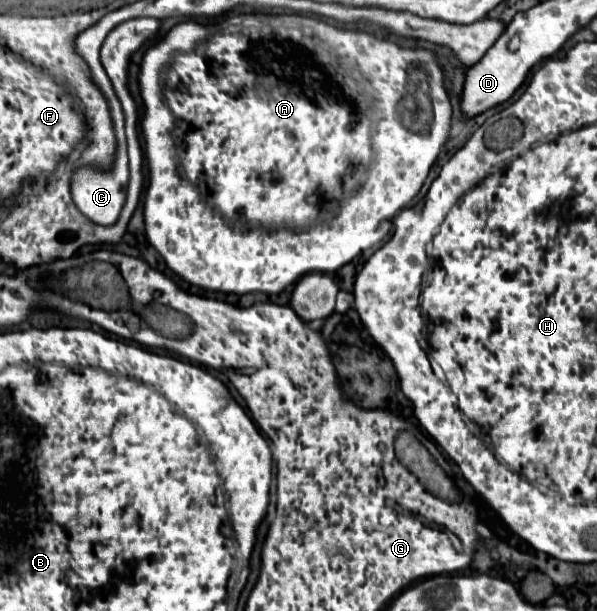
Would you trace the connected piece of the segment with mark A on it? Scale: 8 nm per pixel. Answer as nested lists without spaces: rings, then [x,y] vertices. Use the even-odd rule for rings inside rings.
[[[190,19],[186,22],[179,23],[177,27],[173,27],[159,43],[155,43],[147,53],[145,53],[145,57],[143,57],[143,63],[141,63],[141,75],[139,75],[139,85],[141,85],[141,97],[143,97],[143,105],[145,105],[145,115],[143,115],[143,123],[141,123],[141,127],[143,127],[143,137],[145,137],[145,151],[147,151],[147,161],[149,161],[149,187],[147,187],[147,191],[145,191],[145,231],[147,231],[147,239],[149,239],[149,243],[159,251],[159,255],[165,259],[165,263],[169,265],[169,269],[175,273],[175,275],[179,275],[183,281],[187,281],[189,285],[195,285],[195,287],[199,287],[199,289],[205,289],[205,291],[225,291],[225,293],[233,293],[235,291],[235,283],[233,281],[259,281],[259,291],[263,291],[263,293],[279,293],[279,291],[283,291],[287,285],[291,285],[297,277],[301,277],[301,275],[307,275],[307,273],[311,273],[311,271],[315,271],[315,273],[329,273],[329,271],[337,271],[337,269],[341,269],[345,263],[349,263],[353,257],[357,257],[361,251],[365,251],[365,249],[369,249],[369,247],[373,247],[375,243],[379,243],[387,233],[389,233],[389,229],[391,229],[391,223],[393,223],[393,217],[397,215],[397,211],[406,207],[419,193],[421,189],[421,185],[423,185],[423,181],[425,181],[425,177],[427,177],[427,173],[429,173],[429,169],[431,169],[431,165],[435,163],[435,159],[437,159],[437,155],[439,155],[439,151],[441,151],[441,145],[447,141],[447,137],[449,137],[449,127],[451,127],[451,103],[449,103],[449,97],[447,97],[447,91],[445,91],[445,87],[443,87],[443,69],[441,69],[441,65],[435,61],[435,57],[429,53],[429,51],[425,51],[425,49],[405,49],[405,47],[397,47],[395,43],[391,43],[391,41],[385,41],[385,39],[377,39],[377,37],[373,37],[373,35],[369,35],[369,33],[363,33],[363,31],[343,31],[343,29],[335,29],[335,27],[331,27],[331,25],[325,25],[325,23],[321,23],[321,21],[313,21],[311,19],[311,25],[309,25],[309,29],[313,31],[313,37],[311,35],[307,35],[303,29],[299,29],[299,27],[283,27],[283,25],[267,25],[267,27],[263,27],[261,29],[261,33],[259,35],[245,35],[245,33],[241,33],[241,35],[231,35],[231,33],[215,33],[215,35],[211,35],[209,37],[209,24],[202,24],[193,19]],[[337,57],[341,59],[341,63],[345,63],[345,65],[349,65],[349,67],[355,67],[355,69],[359,69],[361,73],[363,73],[363,77],[371,83],[371,89],[373,89],[373,97],[379,101],[379,109],[381,109],[381,119],[379,119],[379,123],[377,123],[377,127],[375,127],[375,131],[373,131],[373,135],[371,135],[371,129],[369,129],[369,121],[367,119],[363,119],[363,109],[361,109],[361,105],[359,105],[359,101],[361,101],[361,95],[359,95],[359,91],[357,89],[353,89],[349,83],[345,83],[343,81],[343,71],[341,71],[341,67],[339,65],[335,65],[335,61],[337,61]],[[163,75],[165,75],[165,89],[163,89],[163,93],[165,93],[165,99],[161,97],[161,79],[163,79]],[[176,119],[183,119],[183,121],[189,121],[189,123],[197,123],[197,127],[189,127],[189,131],[185,133],[185,137],[183,137],[183,151],[179,151],[179,159],[177,159],[176,150],[174,147],[175,139],[172,136],[172,131],[176,128]],[[179,161],[179,165],[181,165],[181,173],[183,175],[179,175],[176,172],[176,166]],[[361,181],[365,181],[359,189],[357,189],[357,193],[353,195],[353,197],[349,197],[349,199],[345,199],[345,201],[341,201],[341,213],[333,219],[333,221],[321,221],[321,223],[313,223],[313,221],[317,221],[319,219],[319,207],[317,207],[317,203],[319,203],[319,195],[321,193],[327,193],[329,189],[333,189],[333,191],[345,191],[345,187],[349,185],[349,193],[353,191],[353,187],[355,185],[359,185]],[[194,185],[201,185],[201,191],[205,191],[207,193],[207,200],[203,198],[198,198],[200,196],[200,191]],[[217,211],[243,211],[243,217],[253,225],[253,227],[289,227],[289,229],[299,229],[299,227],[305,227],[307,223],[313,223],[313,229],[305,229],[305,231],[287,231],[287,229],[281,229],[281,231],[275,231],[275,233],[269,233],[267,229],[253,229],[253,231],[249,231],[249,229],[239,229],[239,227],[233,227],[229,221],[225,221]],[[349,219],[353,219],[355,223],[353,225],[347,225],[347,221]]]

